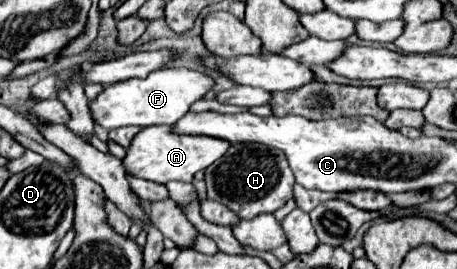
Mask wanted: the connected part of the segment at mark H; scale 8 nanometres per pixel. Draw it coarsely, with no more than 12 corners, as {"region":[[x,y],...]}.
{"region":[[230,145],[206,169],[208,197],[240,219],[292,199],[282,151]]}

